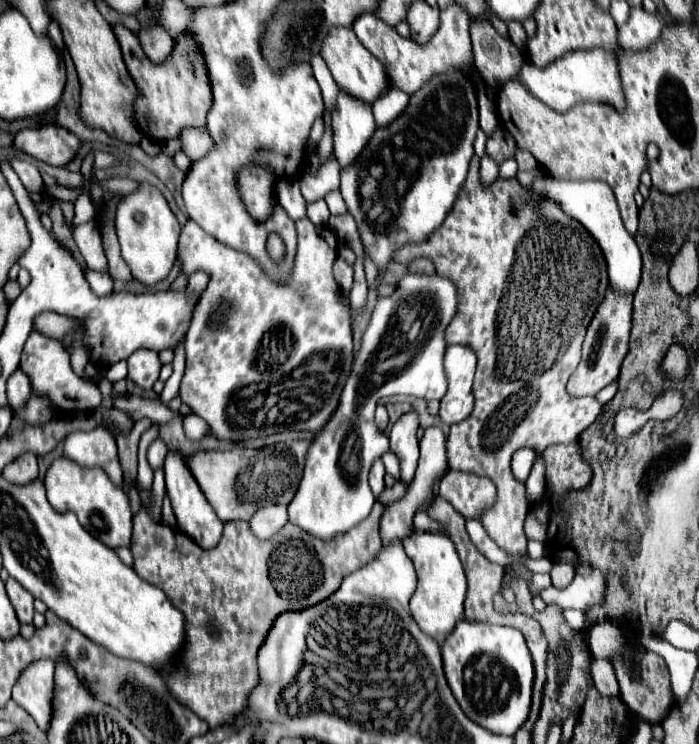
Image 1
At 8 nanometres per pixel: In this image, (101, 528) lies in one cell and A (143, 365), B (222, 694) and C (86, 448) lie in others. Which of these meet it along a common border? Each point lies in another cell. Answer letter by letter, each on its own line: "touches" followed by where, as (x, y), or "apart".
A: apart
B: touches (131, 531)
C: touches (93, 467)

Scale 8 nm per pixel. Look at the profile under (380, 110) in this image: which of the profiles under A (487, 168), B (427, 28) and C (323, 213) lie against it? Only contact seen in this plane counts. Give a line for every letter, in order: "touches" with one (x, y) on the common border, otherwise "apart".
A: apart
B: apart
C: apart

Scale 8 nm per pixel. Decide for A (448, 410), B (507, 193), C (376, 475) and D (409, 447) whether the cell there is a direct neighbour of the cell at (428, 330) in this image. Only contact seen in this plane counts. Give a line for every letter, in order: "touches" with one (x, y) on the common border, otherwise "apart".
A: touches (445, 372)
B: touches (457, 301)
C: touches (368, 475)
D: touches (388, 440)

